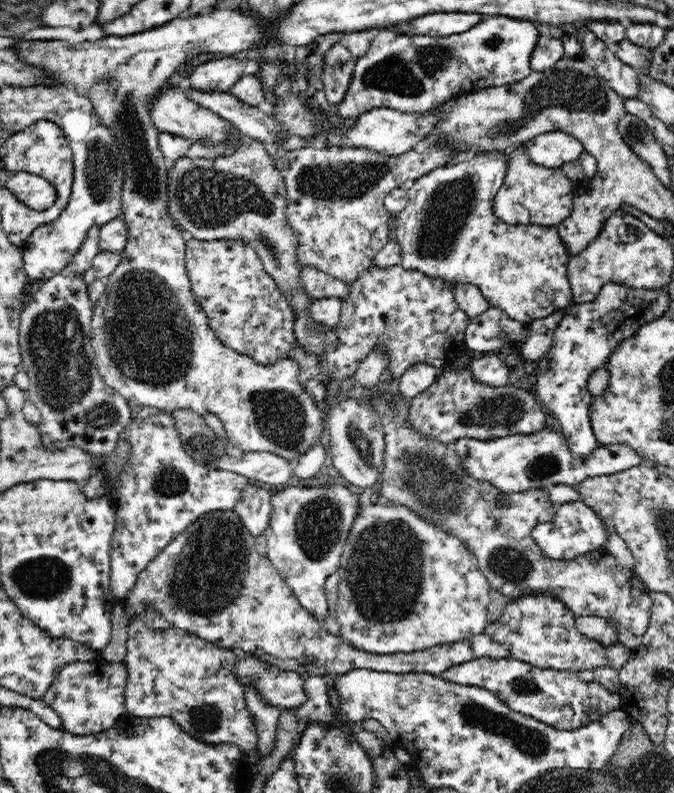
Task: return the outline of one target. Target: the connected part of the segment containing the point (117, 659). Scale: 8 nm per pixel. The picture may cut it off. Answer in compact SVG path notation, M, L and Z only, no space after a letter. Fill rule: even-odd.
M122 601L116 604L116 608L112 610L111 620L111 639L107 646L99 651L99 656L110 664L124 664L127 654L129 620Z

